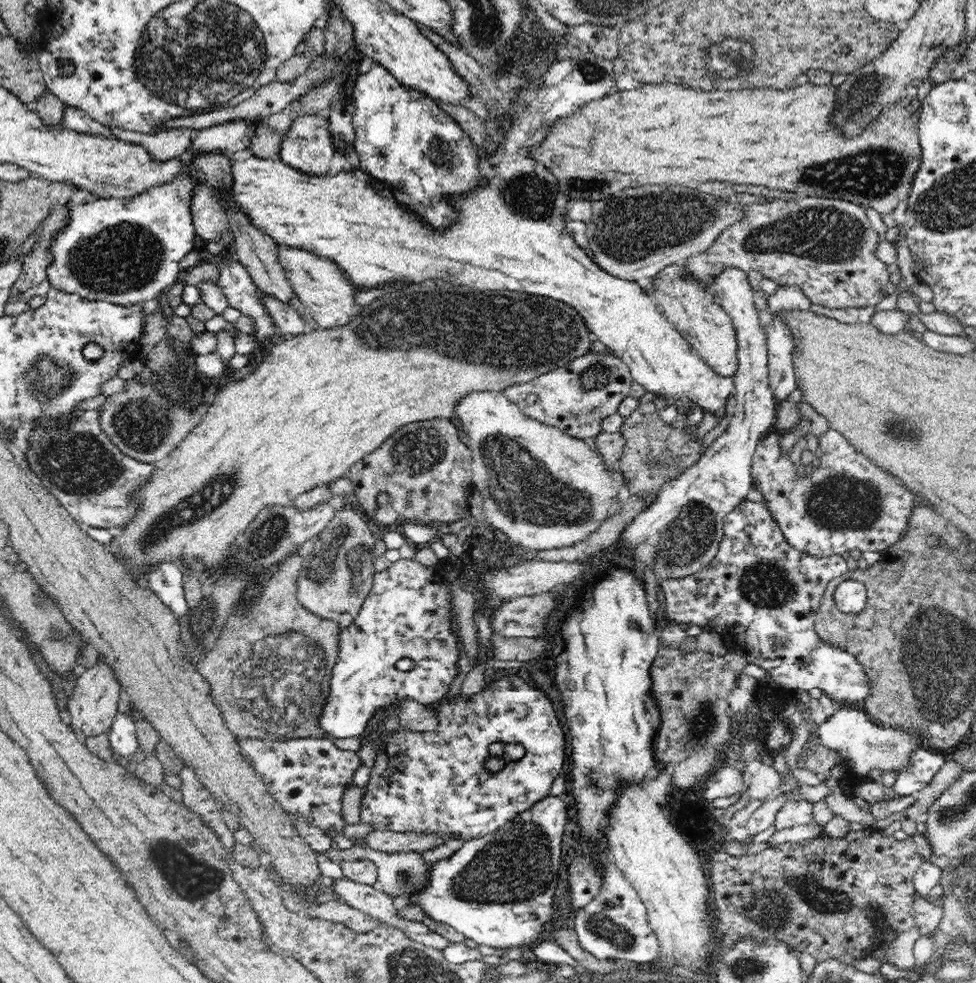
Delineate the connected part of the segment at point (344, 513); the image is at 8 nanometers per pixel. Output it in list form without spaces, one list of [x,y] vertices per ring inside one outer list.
[[[348,503],[340,510],[335,510],[330,522],[317,536],[313,554],[303,559],[300,579],[298,580],[298,598],[304,607],[322,618],[330,618],[338,622],[344,629],[354,624],[374,585],[374,562],[377,560],[374,555],[376,543],[374,535],[371,524],[355,503]]]

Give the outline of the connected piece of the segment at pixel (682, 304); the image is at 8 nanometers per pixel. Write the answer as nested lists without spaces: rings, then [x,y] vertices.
[[[671,262],[653,277],[651,292],[660,312],[683,334],[695,353],[722,378],[734,378],[740,368],[739,333],[732,315],[717,301],[715,291],[695,276],[685,262]]]

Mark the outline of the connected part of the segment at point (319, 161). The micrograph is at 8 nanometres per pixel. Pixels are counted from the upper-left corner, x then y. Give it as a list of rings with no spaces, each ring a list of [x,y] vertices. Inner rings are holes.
[[[306,114],[297,117],[283,136],[280,153],[284,163],[312,174],[322,174],[329,170],[330,159],[337,148],[336,140],[330,133],[330,118],[322,115]]]

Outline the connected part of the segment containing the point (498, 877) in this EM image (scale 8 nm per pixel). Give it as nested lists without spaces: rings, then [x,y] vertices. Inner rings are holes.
[[[548,796],[496,831],[482,835],[480,838],[466,840],[456,847],[455,854],[448,860],[440,860],[432,870],[432,886],[422,894],[416,894],[411,904],[418,904],[426,914],[434,919],[452,925],[465,938],[471,938],[479,944],[509,949],[519,946],[526,952],[538,946],[548,938],[552,928],[560,920],[558,910],[558,886],[562,872],[562,836],[566,832],[568,805],[563,798]]]

